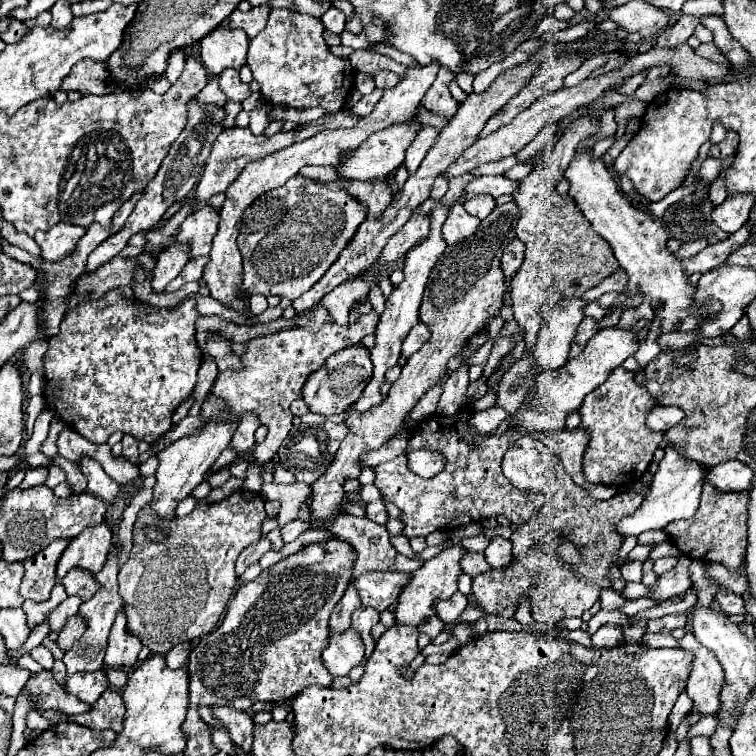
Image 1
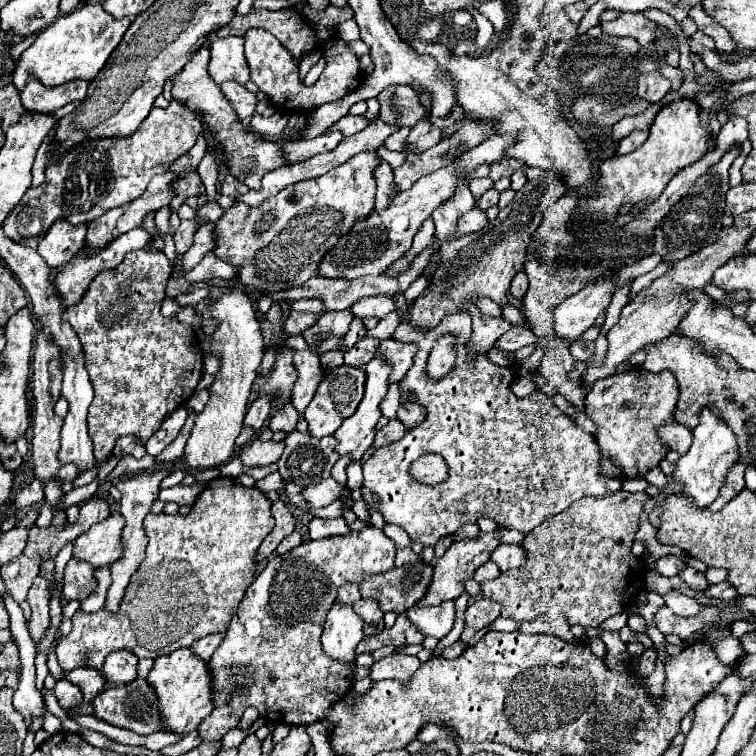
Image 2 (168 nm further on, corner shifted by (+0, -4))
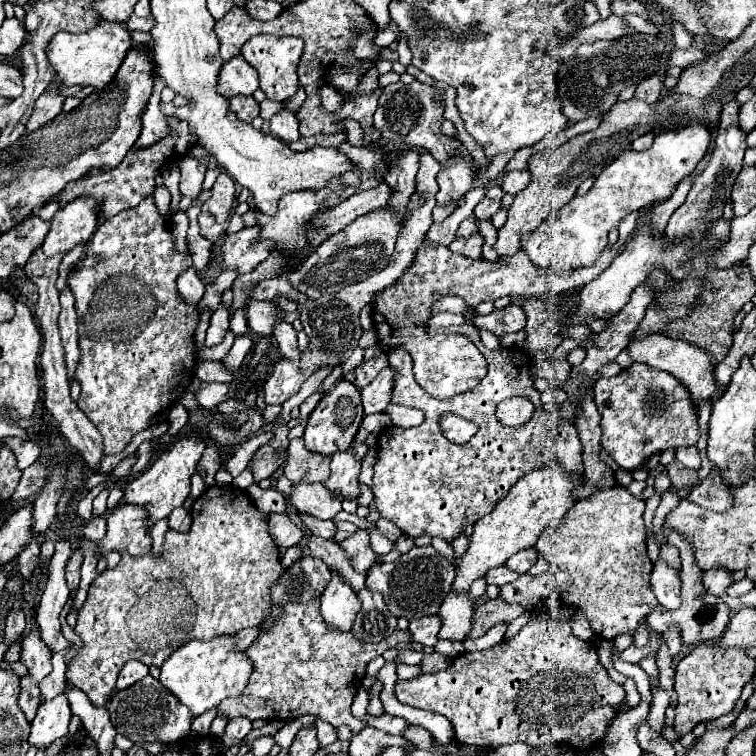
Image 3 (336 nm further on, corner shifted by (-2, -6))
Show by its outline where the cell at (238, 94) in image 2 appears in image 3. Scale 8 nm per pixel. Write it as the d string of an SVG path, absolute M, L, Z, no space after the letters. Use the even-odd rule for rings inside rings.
M234 96L230 100L230 110L238 116L238 120L242 120L246 124L250 124L260 112L258 102L252 96Z

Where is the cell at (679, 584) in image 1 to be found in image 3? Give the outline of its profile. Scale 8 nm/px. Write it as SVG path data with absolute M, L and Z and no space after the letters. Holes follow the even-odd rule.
M710 568L704 572L704 588L708 594L722 596L732 582L734 582L732 572L726 568Z

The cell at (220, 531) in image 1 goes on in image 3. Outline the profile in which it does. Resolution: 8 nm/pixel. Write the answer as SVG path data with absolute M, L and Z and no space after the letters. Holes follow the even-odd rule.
M210 486L192 506L192 526L186 534L182 532L176 532L176 530L168 530L166 532L166 552L162 558L154 558L152 554L144 554L144 556L138 556L138 558L130 558L130 556L122 556L120 564L114 568L114 570L106 570L98 576L98 580L92 584L90 592L88 592L88 598L84 602L84 606L80 608L78 612L78 622L74 626L74 632L82 638L84 646L82 650L78 652L78 656L74 660L70 660L68 664L68 670L66 670L66 676L68 680L74 682L76 688L80 688L88 698L90 702L96 706L96 708L102 708L108 704L110 700L110 694L116 690L116 678L118 678L118 672L122 670L122 666L128 662L128 660L140 660L142 664L146 666L162 666L162 662L168 658L170 652L174 652L178 646L190 642L190 640L196 640L196 638L202 638L202 640L210 640L214 638L216 634L236 634L240 632L242 628L250 628L250 626L258 626L268 614L270 614L270 586L274 586L274 582L278 582L278 578L284 574L282 566L280 566L280 552L278 552L278 546L272 542L270 534L268 534L268 522L266 522L266 514L262 514L248 498L246 492L234 488L234 486Z

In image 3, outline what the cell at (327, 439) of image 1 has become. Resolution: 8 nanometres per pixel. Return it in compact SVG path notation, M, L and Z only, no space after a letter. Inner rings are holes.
M302 438L290 440L284 476L290 482L326 482L330 474L330 458L304 448Z

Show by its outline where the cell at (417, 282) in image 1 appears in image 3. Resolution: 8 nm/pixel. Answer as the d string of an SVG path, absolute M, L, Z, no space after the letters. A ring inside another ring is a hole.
M352 450L336 452L330 464L330 478L324 482L324 486L332 494L340 496L340 500L358 500L358 474L360 462L354 458Z

